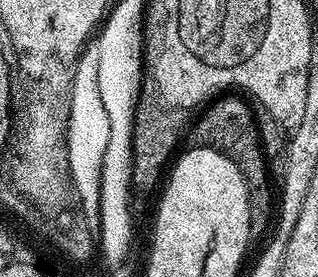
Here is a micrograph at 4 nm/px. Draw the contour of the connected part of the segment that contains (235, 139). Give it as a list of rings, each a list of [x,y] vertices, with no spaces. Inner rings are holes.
[[[220,95],[211,104],[203,110],[205,113],[197,121],[195,118],[194,124],[190,129],[190,137],[192,133],[193,139],[196,140],[193,142],[197,146],[213,149],[222,155],[226,155],[236,164],[238,171],[242,171],[244,181],[248,185],[252,237],[258,239],[264,232],[266,232],[265,234],[269,232],[268,220],[271,217],[273,220],[274,217],[274,189],[272,193],[271,187],[266,185],[268,181],[268,169],[264,166],[266,158],[264,156],[264,149],[260,145],[260,132],[256,126],[256,114],[253,106],[240,95]]]

